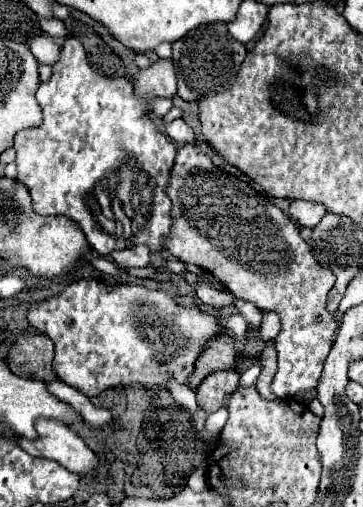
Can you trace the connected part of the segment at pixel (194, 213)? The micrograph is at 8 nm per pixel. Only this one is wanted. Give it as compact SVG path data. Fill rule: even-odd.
M184 144L178 148L168 192L172 196L172 222L174 222L168 252L186 264L196 264L198 268L208 270L236 298L252 302L260 310L276 312L280 316L282 330L274 340L278 350L278 372L272 380L272 392L278 398L290 398L298 392L314 390L338 328L334 316L326 310L326 296L334 286L332 272L320 268L320 264L310 254L308 244L300 238L298 226L278 206L270 204L266 196L256 194L252 186L248 186L240 178L214 166L198 144Z

